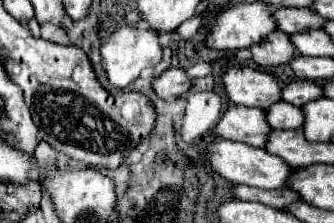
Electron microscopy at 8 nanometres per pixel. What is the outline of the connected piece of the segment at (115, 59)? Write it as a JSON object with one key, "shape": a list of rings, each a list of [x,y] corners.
{"shape":[[[123,26],[117,32],[109,36],[109,40],[101,46],[103,66],[107,70],[107,76],[113,86],[125,88],[135,78],[139,78],[141,70],[155,66],[163,58],[163,48],[159,44],[159,32],[153,32],[153,28],[139,28],[139,26]]]}

